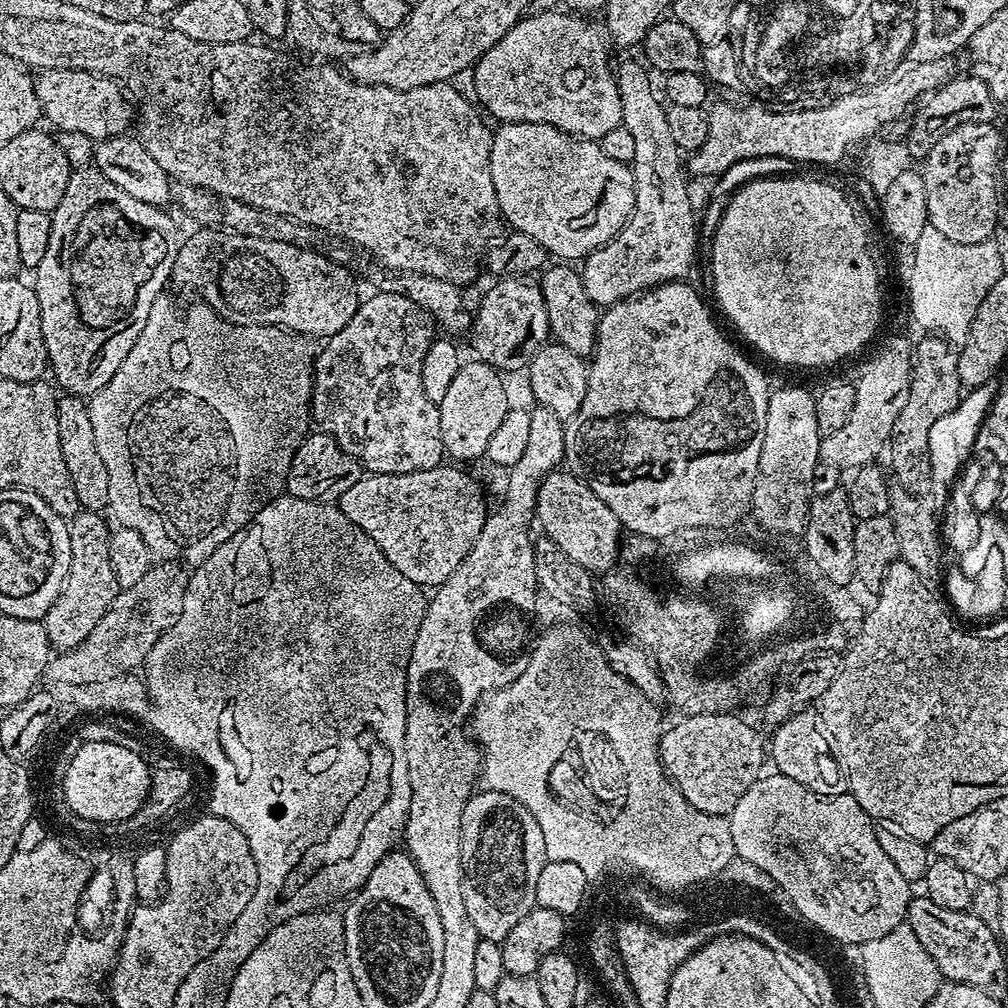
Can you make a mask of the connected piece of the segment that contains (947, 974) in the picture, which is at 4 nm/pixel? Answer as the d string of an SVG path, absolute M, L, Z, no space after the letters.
M920 898L909 903L906 924L924 948L924 952L935 962L936 969L945 981L988 990L991 989L990 986L996 986L1006 978L1004 950L993 927L991 930L980 917L972 915L965 915L956 924L954 922L958 921L947 920L931 908L927 899Z

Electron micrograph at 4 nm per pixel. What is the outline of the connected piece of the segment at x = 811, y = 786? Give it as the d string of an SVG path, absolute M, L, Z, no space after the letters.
M793 715L780 724L770 736L770 760L776 763L775 771L786 778L794 778L798 786L806 786L815 796L831 798L845 791L846 777L840 771L840 764L832 756L823 731L817 721L808 716Z

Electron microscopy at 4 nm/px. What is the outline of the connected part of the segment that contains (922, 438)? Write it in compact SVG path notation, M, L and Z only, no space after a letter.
M928 334L925 340L915 345L912 365L912 384L898 420L894 423L890 441L892 468L896 471L895 480L905 492L921 494L934 481L930 464L934 453L930 450L930 432L940 418L946 418L962 399L962 389L958 378L958 355L943 336Z

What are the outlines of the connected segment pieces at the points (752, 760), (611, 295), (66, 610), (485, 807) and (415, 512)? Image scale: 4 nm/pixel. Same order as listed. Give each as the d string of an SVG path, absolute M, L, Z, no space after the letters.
M727 712L714 715L690 716L665 731L660 738L660 760L664 763L664 772L686 798L686 802L707 816L727 817L738 806L743 795L765 775L766 740L759 736L746 721Z
M624 64L615 69L614 72L616 78L616 85L618 86L618 98L622 98L622 127L626 130L630 130L630 135L634 138L634 158L630 165L632 169L632 177L634 178L634 202L636 203L636 209L632 212L632 217L628 220L628 225L616 235L616 239L608 244L605 248L599 248L598 251L592 252L591 255L584 258L582 262L582 267L584 269L579 269L578 275L580 281L584 283L584 289L586 294L590 299L597 304L597 306L613 306L621 303L629 298L636 298L641 294L659 288L663 284L670 284L673 282L680 282L685 279L684 276L692 268L692 263L696 260L696 218L698 218L698 212L691 208L690 206L690 194L688 189L690 187L690 180L684 177L684 168L686 172L686 164L684 164L680 159L682 159L682 153L678 146L674 146L674 138L670 135L670 125L666 122L666 108L662 103L661 97L658 95L656 97L656 92L652 89L652 80L639 68L636 64Z
M84 510L70 524L70 556L72 565L68 571L66 582L50 610L42 621L48 630L48 642L53 649L71 650L77 648L102 622L102 614L114 602L118 585L110 566L110 528L93 513Z
M503 794L468 801L462 814L462 870L466 910L481 940L503 942L514 926L536 907L538 874L549 859L538 822L518 802Z
M447 466L397 476L365 475L350 490L346 490L346 494L342 494L338 507L354 527L376 543L378 550L382 550L390 566L394 566L402 578L408 578L424 590L435 590L447 582L468 557L486 523L484 496L479 486L466 473Z

